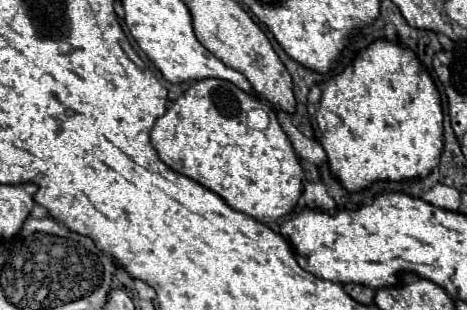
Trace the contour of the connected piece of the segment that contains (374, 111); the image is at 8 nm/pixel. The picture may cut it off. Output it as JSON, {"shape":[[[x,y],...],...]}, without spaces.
{"shape":[[[375,39],[369,43],[341,73],[329,81],[313,85],[307,101],[315,137],[329,157],[331,171],[349,191],[359,191],[381,179],[403,181],[427,177],[439,163],[443,149],[443,111],[439,91],[417,55],[397,41]]]}

